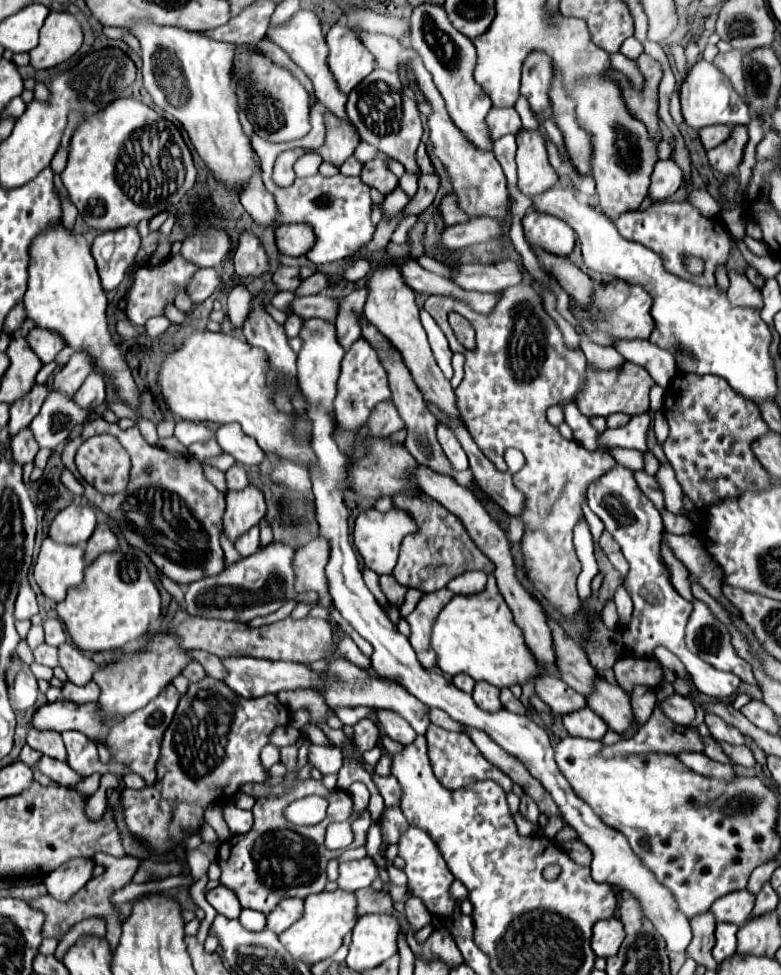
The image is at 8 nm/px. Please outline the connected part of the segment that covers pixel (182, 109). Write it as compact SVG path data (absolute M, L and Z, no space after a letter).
M150 20L134 22L130 30L140 42L144 88L150 92L154 104L182 122L200 158L214 172L214 178L238 190L252 176L250 166L254 164L250 158L254 152L250 138L242 132L236 94L230 88L234 46L176 26L158 26Z

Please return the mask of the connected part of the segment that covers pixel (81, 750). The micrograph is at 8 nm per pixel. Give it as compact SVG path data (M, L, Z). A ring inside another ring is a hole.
M64 732L62 738L64 738L66 750L68 750L68 760L66 762L82 778L94 773L113 773L121 776L131 773L122 764L100 764L96 744L90 738L86 738L82 732Z

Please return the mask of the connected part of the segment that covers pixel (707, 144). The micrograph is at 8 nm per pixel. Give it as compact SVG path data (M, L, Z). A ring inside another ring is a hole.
M708 126L708 128L702 128L700 130L700 138L702 138L702 144L706 150L710 148L716 148L718 144L722 144L726 138L730 138L732 134L732 126Z

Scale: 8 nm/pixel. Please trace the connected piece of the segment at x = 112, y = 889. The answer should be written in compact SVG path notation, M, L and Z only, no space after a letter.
M96 854L92 858L96 864L104 864L106 866L106 872L98 878L92 878L82 890L78 890L70 902L56 902L54 898L50 896L40 896L36 900L28 900L28 906L30 908L36 908L36 910L42 910L42 914L46 916L44 918L44 926L42 926L42 936L44 938L56 938L58 942L66 936L66 932L86 920L86 918L104 918L106 920L106 940L110 944L110 950L116 950L118 948L118 942L120 942L120 932L122 932L122 920L120 920L120 912L118 912L118 906L112 902L112 896L122 890L126 884L132 882L136 870L138 870L138 860L132 858L132 856L122 856L122 858L114 858L110 854Z

